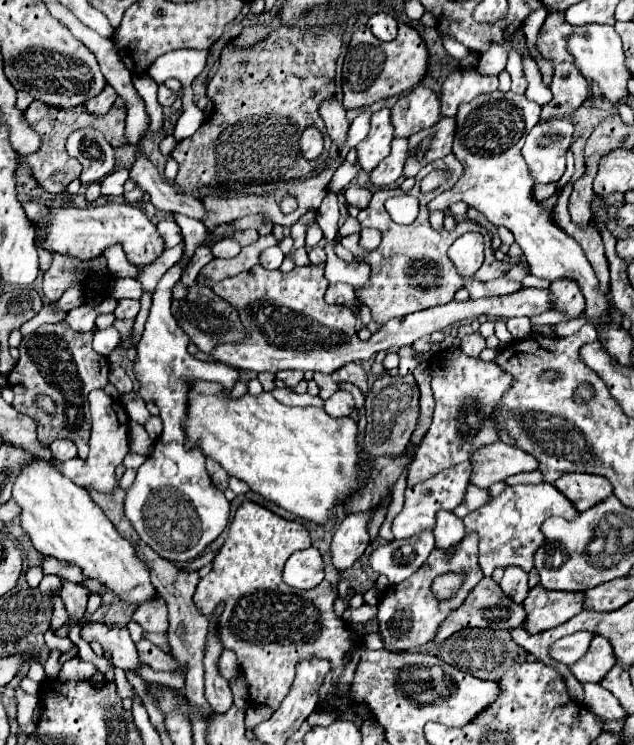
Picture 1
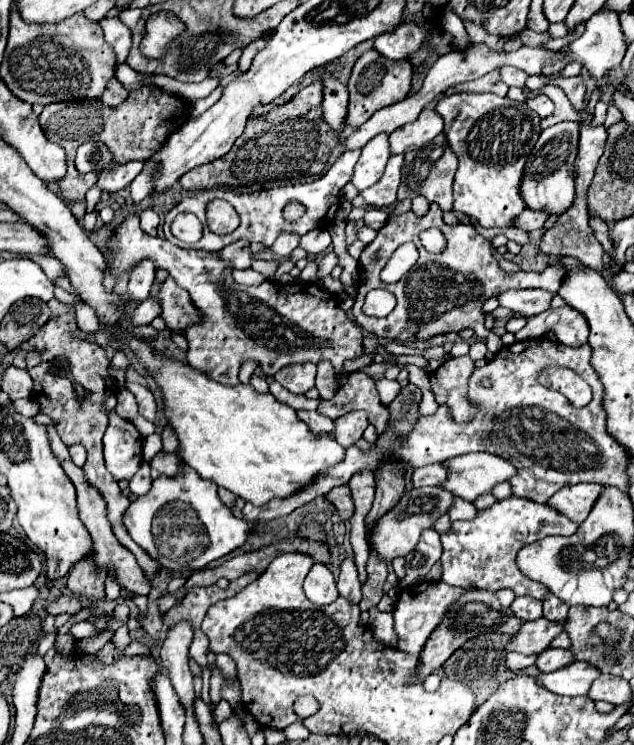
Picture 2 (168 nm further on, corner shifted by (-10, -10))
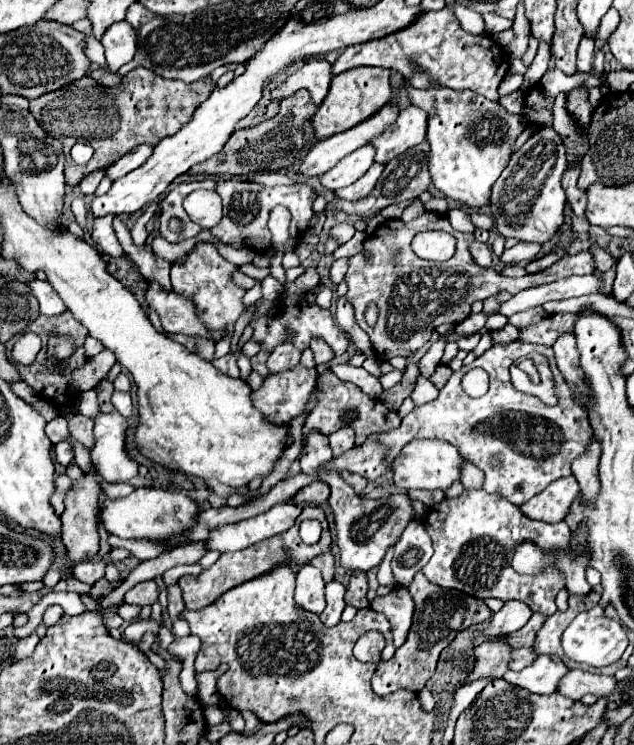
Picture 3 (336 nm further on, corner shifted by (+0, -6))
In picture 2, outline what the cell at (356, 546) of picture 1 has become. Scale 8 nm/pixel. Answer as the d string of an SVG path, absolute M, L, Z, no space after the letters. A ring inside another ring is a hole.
M347 556L341 566L339 566L341 574L337 578L337 590L341 596L347 596L351 598L355 604L359 602L361 598L361 582L357 578L357 566L355 566L355 560L351 556Z

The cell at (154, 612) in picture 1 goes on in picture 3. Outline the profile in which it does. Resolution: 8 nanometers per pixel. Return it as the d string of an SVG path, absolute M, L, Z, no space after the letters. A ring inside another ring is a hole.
M307 506L301 514L301 518L295 522L293 528L289 528L285 534L279 534L279 536L273 536L273 538L267 538L263 542L257 542L257 544L251 544L249 548L243 548L239 552L225 552L221 554L221 558L211 566L207 568L203 574L199 576L183 576L183 602L185 602L185 608L189 610L195 610L195 608L203 608L203 606L209 606L213 604L221 594L225 594L227 590L247 582L247 580L253 580L261 574L267 574L279 566L291 566L293 572L299 572L301 566L307 566L315 556L321 556L325 552L331 550L331 534L329 534L329 526L327 526L327 518L325 518L325 512L321 506ZM307 518L317 518L323 526L323 534L321 534L321 540L313 546L307 546L303 544L303 540L299 538L299 524L301 520L307 520Z

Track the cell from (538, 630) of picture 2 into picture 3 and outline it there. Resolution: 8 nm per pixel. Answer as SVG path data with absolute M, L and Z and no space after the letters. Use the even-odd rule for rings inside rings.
M497 638L495 642L485 642L485 644L477 646L475 648L475 668L461 682L461 686L471 684L479 678L491 678L491 680L501 678L507 670L509 654L511 654L511 648L507 646L505 638Z

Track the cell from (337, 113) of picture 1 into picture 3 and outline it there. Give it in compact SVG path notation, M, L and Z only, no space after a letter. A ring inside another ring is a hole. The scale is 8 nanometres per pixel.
M309 58L301 68L293 70L289 78L271 93L271 100L283 99L304 88L309 90L315 104L321 104L329 92L331 74L329 62L325 58Z

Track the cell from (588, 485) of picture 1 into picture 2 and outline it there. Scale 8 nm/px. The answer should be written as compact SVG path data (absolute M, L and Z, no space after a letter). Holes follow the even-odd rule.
M573 484L573 486L565 486L557 494L553 494L547 504L555 506L561 514L565 514L573 522L581 524L587 518L587 514L591 512L591 508L595 506L601 492L603 492L603 486L599 486L599 484Z

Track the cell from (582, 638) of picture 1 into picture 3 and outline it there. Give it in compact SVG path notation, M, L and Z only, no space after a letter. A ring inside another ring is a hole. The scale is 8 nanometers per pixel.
M533 648L513 650L511 652L511 660L509 660L509 670L521 670L521 668L529 666L535 658L537 658L537 654L533 654Z

